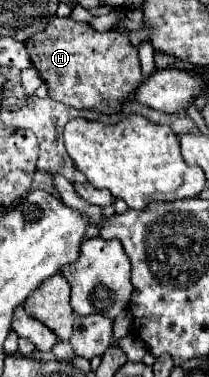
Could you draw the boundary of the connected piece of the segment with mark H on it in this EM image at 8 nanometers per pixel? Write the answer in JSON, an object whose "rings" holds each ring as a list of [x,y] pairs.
{"rings":[[[55,16],[47,24],[47,30],[29,38],[25,46],[31,54],[31,62],[37,66],[49,88],[49,96],[73,108],[117,114],[121,112],[123,102],[135,94],[145,80],[137,48],[131,46],[125,34],[115,30],[95,32],[85,22]]]}

